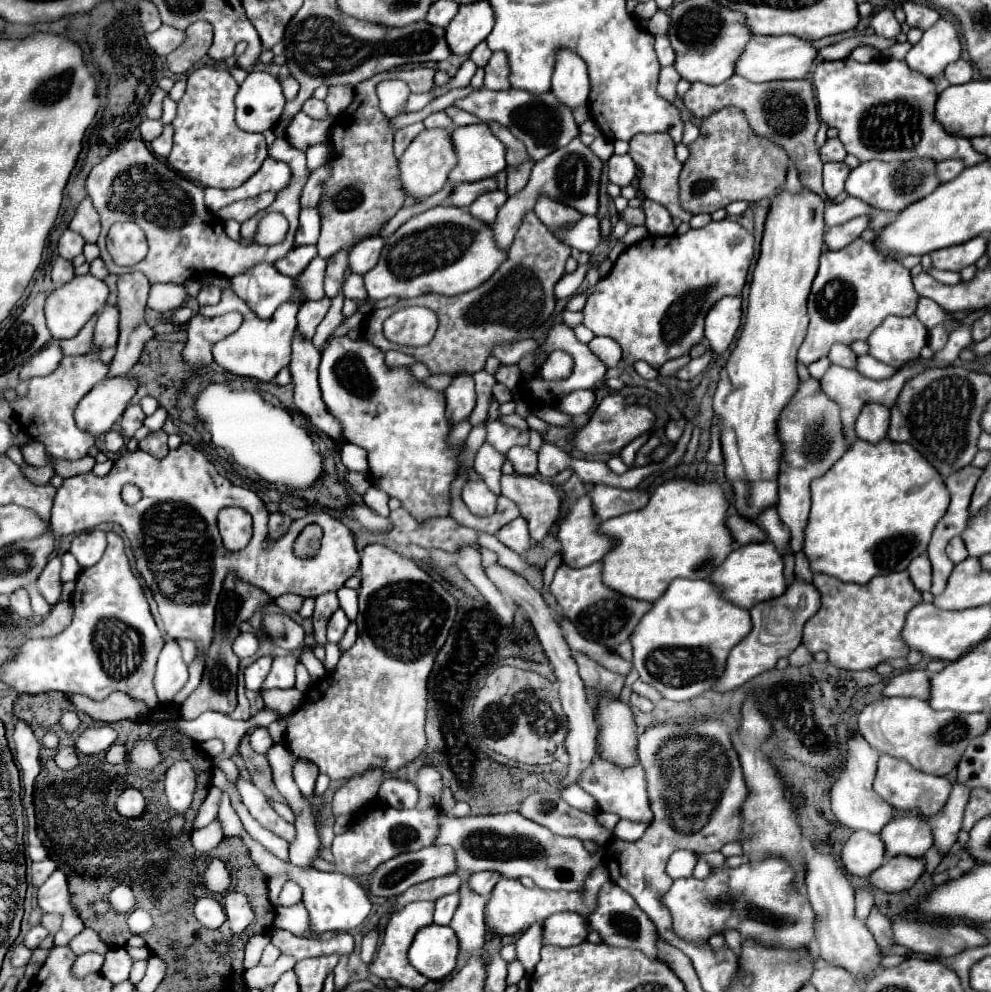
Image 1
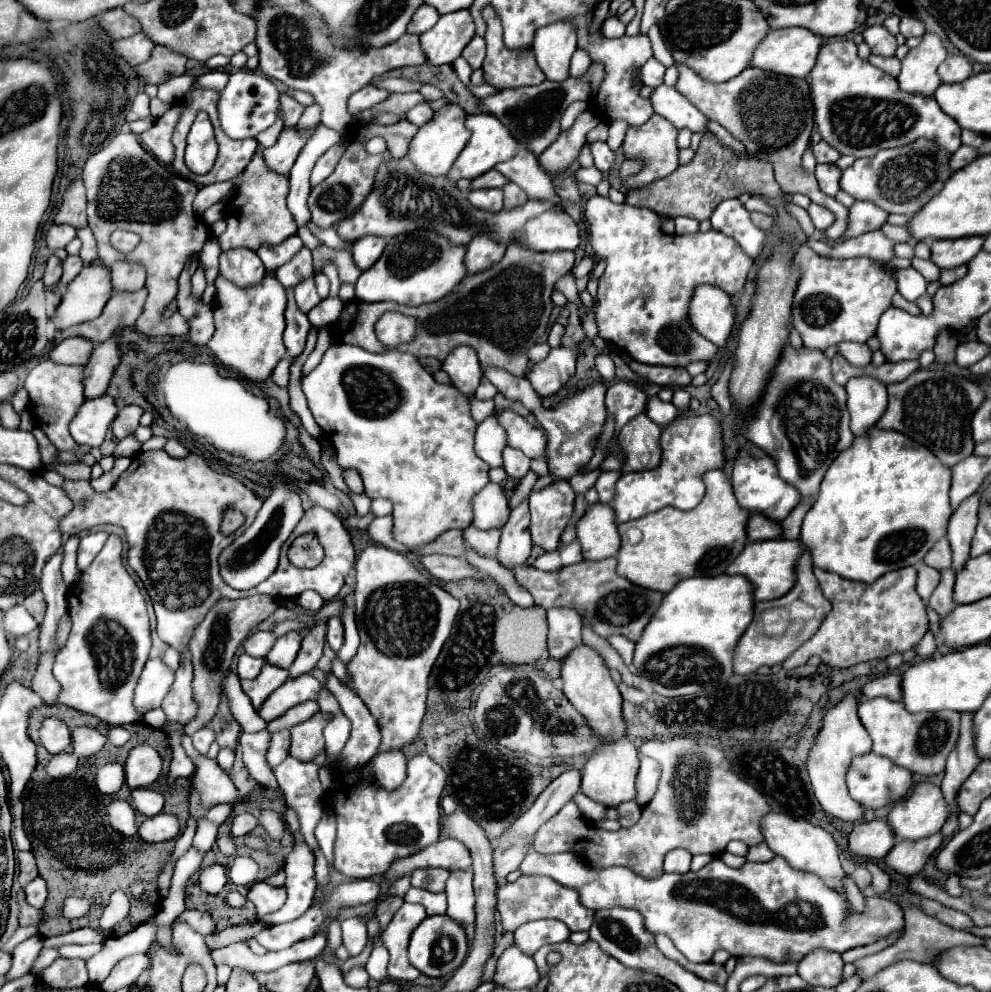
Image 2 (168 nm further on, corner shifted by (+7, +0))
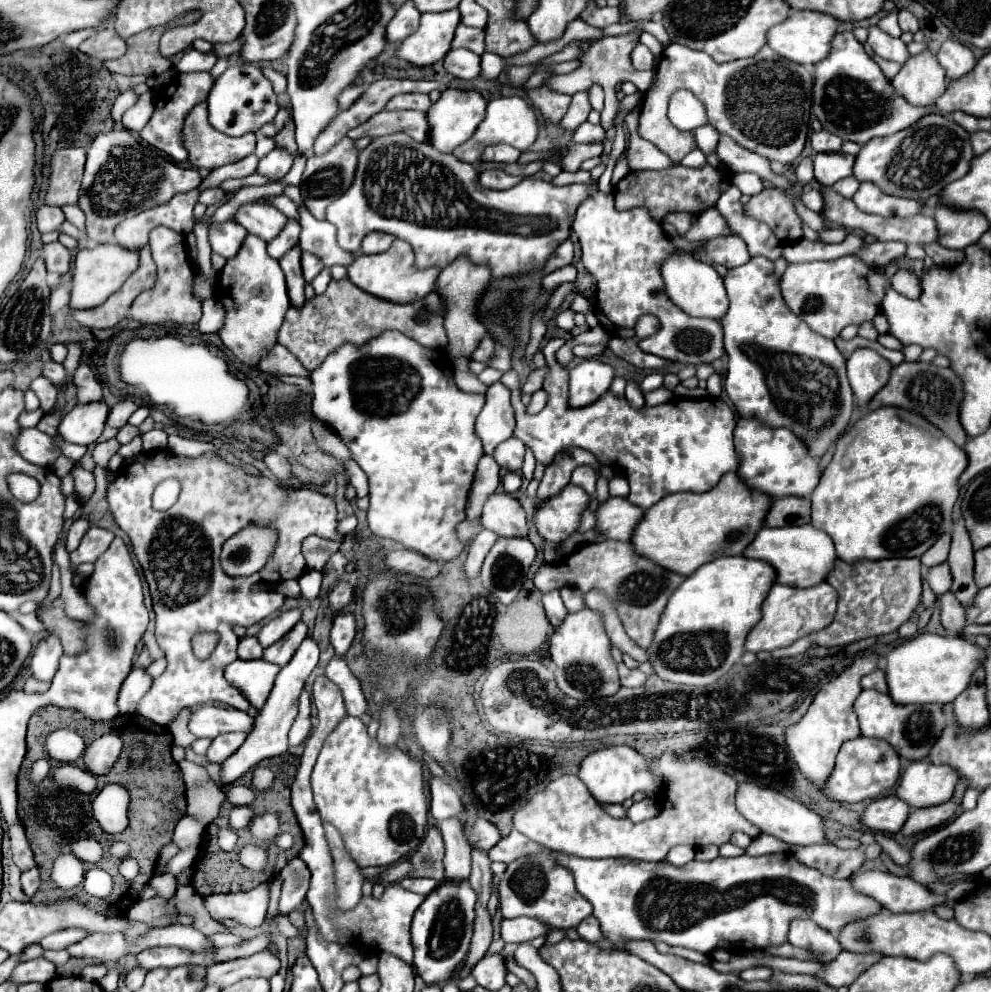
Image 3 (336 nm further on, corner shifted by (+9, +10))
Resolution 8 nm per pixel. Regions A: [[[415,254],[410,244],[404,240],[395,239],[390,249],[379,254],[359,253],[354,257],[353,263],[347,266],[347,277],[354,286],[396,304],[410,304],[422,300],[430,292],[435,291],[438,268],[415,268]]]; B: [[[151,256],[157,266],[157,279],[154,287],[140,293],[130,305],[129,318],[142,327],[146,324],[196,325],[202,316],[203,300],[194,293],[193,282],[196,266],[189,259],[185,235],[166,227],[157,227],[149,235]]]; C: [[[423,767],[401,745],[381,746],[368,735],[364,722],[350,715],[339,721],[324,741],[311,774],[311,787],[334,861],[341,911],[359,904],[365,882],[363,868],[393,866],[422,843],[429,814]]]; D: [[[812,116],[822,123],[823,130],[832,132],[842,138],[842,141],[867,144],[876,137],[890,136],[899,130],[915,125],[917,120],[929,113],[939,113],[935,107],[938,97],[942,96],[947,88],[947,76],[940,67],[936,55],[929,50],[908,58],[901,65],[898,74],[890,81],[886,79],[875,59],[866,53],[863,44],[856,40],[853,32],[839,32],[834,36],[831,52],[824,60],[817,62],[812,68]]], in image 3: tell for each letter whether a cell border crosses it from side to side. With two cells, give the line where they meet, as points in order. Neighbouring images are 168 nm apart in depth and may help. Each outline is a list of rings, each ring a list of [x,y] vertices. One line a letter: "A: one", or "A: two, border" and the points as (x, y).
A: one
B: one
C: two, border (323, 823), (329, 822), (339, 831), (345, 850), (362, 868)
D: two, border (891, 81), (893, 90), (908, 102), (921, 107), (934, 106)

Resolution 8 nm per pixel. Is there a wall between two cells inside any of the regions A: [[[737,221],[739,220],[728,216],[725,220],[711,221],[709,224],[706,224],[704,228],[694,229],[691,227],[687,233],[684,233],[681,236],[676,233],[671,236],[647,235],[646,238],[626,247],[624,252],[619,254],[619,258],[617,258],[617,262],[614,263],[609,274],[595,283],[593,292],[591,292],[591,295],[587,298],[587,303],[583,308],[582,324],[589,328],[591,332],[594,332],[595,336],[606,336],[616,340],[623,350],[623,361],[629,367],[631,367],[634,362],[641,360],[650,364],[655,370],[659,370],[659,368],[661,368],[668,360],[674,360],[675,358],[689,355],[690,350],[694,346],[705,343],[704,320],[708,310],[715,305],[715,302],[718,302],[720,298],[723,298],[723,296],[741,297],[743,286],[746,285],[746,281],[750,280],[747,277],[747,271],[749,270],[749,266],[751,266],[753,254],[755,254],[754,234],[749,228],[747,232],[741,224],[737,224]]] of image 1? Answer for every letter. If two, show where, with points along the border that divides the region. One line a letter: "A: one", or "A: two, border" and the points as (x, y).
A: one

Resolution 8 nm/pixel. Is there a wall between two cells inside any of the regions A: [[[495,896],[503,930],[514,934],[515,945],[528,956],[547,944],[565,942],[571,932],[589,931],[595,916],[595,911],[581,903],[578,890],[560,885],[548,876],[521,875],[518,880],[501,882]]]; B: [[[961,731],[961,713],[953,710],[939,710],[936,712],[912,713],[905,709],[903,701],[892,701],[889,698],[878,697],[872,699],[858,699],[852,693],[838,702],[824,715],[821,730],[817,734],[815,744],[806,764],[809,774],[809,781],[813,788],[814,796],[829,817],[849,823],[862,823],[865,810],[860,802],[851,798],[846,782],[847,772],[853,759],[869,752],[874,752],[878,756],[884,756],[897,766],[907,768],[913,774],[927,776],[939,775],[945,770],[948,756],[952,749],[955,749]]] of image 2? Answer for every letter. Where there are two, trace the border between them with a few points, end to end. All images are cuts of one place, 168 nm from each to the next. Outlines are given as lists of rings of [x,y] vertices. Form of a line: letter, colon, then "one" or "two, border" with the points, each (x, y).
A: two, border (571, 931), (559, 919), (543, 917), (526, 921), (513, 933)
B: two, border (860, 699), (857, 703), (856, 712), (861, 725), (872, 742), (871, 751)

